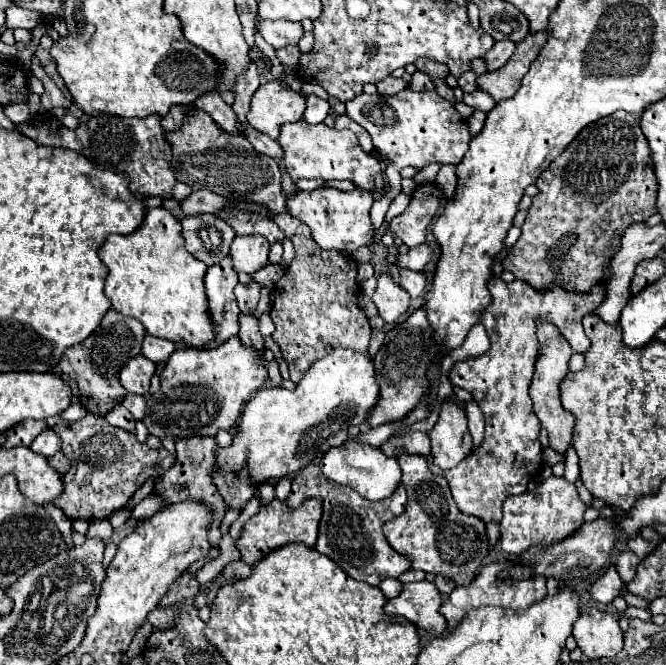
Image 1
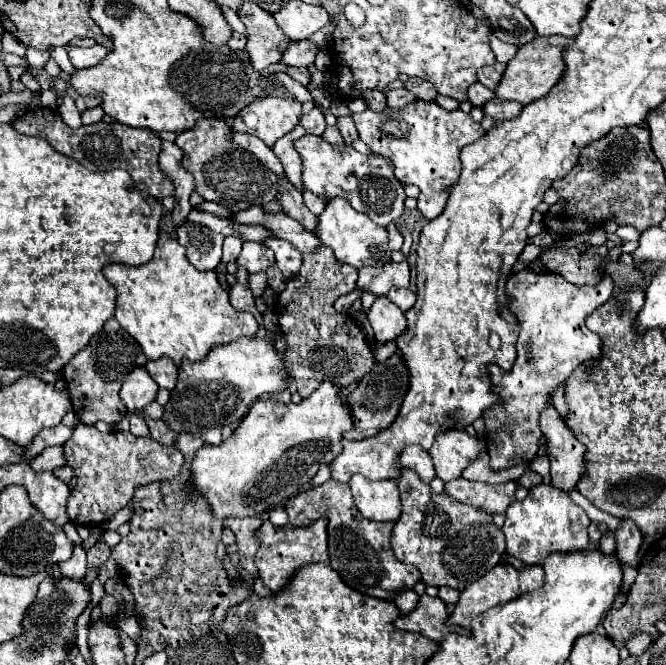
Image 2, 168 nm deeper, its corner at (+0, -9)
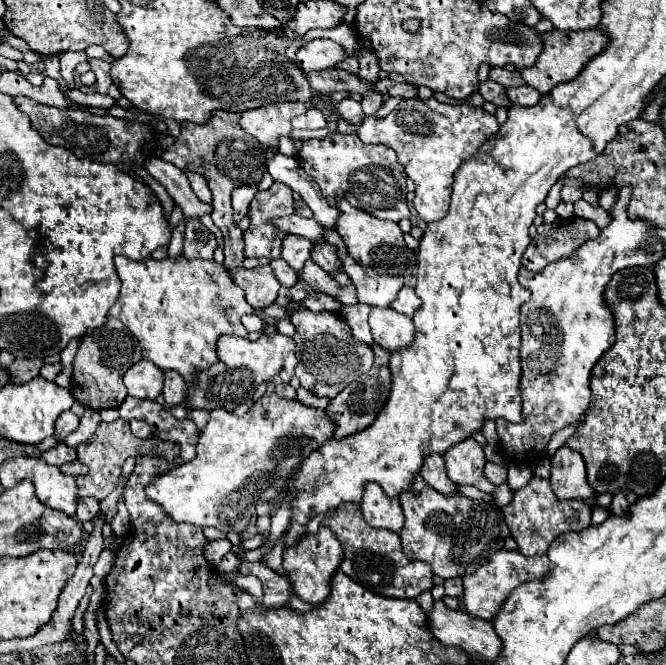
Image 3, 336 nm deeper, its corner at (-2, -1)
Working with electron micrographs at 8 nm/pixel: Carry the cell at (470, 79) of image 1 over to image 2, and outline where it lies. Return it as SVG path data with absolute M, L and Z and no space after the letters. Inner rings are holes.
M472 84L470 86L470 92L468 92L468 100L474 104L474 106L478 106L478 108L482 108L488 100L492 100L494 98L494 92L490 92L484 84Z

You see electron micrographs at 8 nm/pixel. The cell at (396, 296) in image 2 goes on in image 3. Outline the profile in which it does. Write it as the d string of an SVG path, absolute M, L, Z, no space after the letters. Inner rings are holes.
M404 286L404 288L398 292L396 300L390 304L390 308L394 308L396 312L402 312L402 314L406 314L406 316L412 316L418 306L420 306L420 298L416 296L414 288L410 288L410 286Z

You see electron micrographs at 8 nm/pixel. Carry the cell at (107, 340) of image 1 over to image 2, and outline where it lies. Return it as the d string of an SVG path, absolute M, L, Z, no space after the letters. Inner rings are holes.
M110 318L102 326L102 330L92 336L88 346L80 350L62 370L74 414L80 418L80 422L90 426L98 420L104 420L108 424L120 422L120 418L124 418L128 412L120 400L120 386L126 380L128 372L144 366L146 362L148 360L142 348L138 348L138 342L128 332L124 332L124 328L114 318Z

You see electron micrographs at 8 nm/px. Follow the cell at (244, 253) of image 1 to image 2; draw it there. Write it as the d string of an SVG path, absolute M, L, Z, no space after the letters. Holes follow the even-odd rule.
M244 242L242 254L236 260L236 264L238 266L244 266L250 274L262 272L262 270L268 270L274 264L274 252L266 244Z

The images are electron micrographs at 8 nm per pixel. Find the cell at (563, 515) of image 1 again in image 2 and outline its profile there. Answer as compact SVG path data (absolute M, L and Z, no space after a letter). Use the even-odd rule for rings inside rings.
M538 484L530 488L528 496L522 502L510 504L506 510L506 522L502 532L506 536L506 552L528 566L540 564L550 552L572 552L588 548L588 524L590 518L586 512L576 506L570 494L558 492L550 484Z

